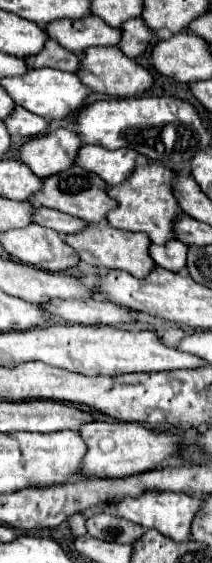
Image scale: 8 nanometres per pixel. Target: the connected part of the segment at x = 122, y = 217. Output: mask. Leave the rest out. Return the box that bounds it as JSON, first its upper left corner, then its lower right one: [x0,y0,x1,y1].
[108,164,182,244]

